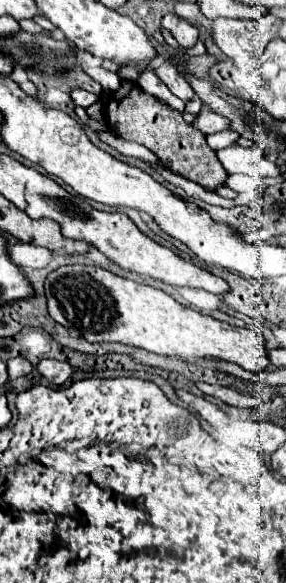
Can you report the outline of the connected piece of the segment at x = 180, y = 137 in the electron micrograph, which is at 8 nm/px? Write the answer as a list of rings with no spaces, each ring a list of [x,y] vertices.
[[[123,80],[121,88],[111,96],[107,102],[107,124],[117,136],[147,146],[171,170],[181,172],[187,180],[193,180],[207,190],[213,190],[227,180],[227,172],[221,166],[215,150],[207,146],[205,134],[193,124],[187,124],[177,110],[169,108],[153,94],[147,94],[137,82]]]

